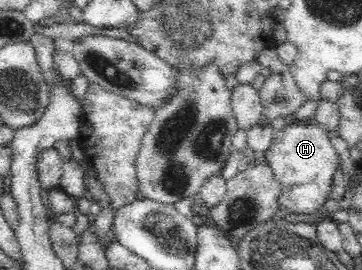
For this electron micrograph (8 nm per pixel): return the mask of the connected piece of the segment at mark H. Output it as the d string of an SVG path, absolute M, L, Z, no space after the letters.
M289 121L283 130L274 132L272 143L261 154L281 186L281 194L277 198L279 210L289 214L312 215L330 202L329 194L334 174L338 172L339 155L319 124Z

